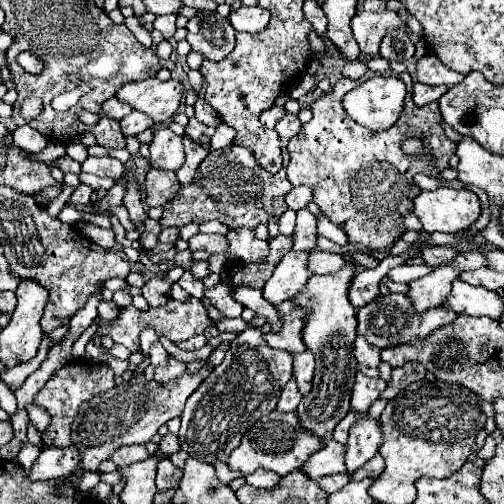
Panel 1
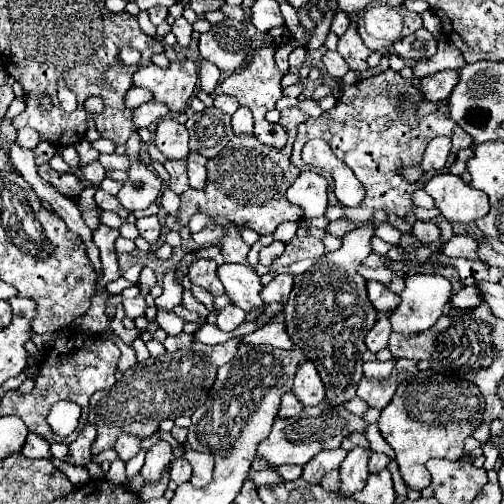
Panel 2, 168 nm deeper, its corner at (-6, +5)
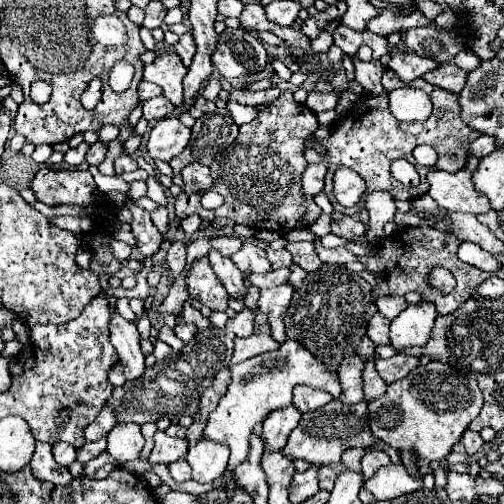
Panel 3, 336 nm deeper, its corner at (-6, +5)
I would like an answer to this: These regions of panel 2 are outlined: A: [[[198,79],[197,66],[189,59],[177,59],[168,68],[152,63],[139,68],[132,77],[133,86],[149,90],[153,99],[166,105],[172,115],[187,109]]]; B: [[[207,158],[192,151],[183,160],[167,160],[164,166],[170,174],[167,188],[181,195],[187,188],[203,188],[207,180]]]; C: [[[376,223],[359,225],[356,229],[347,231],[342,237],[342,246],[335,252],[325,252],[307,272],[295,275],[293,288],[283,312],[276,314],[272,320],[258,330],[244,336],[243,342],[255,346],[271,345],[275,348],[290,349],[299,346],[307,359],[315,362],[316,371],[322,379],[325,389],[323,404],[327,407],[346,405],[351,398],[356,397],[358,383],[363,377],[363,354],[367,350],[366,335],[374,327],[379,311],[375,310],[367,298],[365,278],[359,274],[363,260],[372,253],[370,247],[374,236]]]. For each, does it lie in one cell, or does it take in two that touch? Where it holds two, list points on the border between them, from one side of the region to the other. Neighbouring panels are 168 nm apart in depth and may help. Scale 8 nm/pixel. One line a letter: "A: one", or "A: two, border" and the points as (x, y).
A: one
B: two, border (187, 159), (186, 174), (190, 187)
C: two, border (283, 312), (285, 328), (294, 344)

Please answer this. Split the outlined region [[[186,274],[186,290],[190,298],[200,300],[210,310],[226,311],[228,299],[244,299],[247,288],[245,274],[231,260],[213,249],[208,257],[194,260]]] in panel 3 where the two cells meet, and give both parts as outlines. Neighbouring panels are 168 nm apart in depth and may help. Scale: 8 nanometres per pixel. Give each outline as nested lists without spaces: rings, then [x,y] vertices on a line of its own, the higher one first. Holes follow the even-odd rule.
[[[213,249],[208,252],[207,258],[212,270],[226,287],[228,295],[235,299],[244,299],[247,294],[244,283],[246,275],[239,270],[231,257],[222,256],[218,250]]]
[[[201,257],[193,263],[185,277],[186,290],[190,298],[200,300],[202,306],[208,306],[212,311],[226,311],[231,296],[212,270],[208,258]]]

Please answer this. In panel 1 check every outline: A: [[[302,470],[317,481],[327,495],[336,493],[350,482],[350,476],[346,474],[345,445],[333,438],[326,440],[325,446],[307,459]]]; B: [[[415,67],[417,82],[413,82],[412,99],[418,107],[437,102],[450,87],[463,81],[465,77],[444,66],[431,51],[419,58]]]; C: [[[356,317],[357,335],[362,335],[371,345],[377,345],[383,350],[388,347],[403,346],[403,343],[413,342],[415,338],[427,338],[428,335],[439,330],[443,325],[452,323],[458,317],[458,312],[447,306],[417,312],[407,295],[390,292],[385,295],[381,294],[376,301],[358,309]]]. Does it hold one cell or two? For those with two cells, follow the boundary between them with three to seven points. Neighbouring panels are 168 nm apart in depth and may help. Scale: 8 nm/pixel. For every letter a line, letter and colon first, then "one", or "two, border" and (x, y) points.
A: two, border (345, 473), (328, 474), (322, 476), (317, 481)
B: two, border (417, 82), (433, 85), (443, 84), (448, 88)
C: one

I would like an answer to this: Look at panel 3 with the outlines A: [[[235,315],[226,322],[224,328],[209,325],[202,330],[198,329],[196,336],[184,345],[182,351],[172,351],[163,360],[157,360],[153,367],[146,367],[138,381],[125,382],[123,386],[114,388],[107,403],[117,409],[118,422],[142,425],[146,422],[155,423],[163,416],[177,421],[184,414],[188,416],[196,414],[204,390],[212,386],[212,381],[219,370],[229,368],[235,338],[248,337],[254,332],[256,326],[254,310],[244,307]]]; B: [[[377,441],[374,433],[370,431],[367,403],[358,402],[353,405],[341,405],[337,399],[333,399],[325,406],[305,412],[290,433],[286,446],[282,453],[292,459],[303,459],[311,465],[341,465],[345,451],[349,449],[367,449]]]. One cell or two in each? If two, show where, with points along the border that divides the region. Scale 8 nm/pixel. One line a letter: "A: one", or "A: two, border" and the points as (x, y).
A: one
B: one

